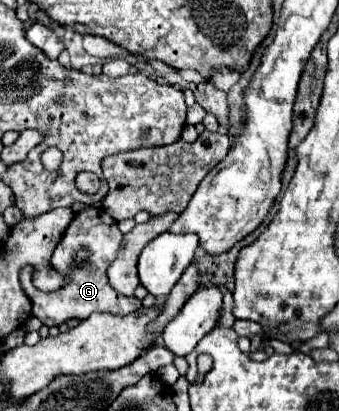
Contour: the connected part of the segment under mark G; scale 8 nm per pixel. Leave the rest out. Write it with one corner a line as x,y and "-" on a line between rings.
89,206
89,208
83,208
81,212
75,214
75,218
71,220
69,228
65,230
65,236
63,240
59,242
59,246
55,248
53,256
51,256
51,264
55,270
65,270
69,272
71,264
73,264
73,254
79,250
79,248
87,248
91,252
89,260
77,270
77,272
71,272
73,276
69,276
67,284
63,286
63,290
57,290
57,292
41,292
41,290
35,290
33,288
33,282
31,282
31,274
33,274
33,266
25,266
19,274
19,280
21,280
21,288
23,292
29,296
31,304
33,304
33,316
39,318
45,326
59,326
71,318
79,318
79,320
85,320
89,318
93,312
109,312
109,314
131,314
135,310
141,308
141,300
137,300
135,296
123,296
119,294
115,288
111,288
109,280
107,280
107,268
109,264
117,258
117,252
119,252
119,246
121,246
121,240
123,240
123,234
121,230
117,228
117,222
107,216
107,212
103,212
103,208
95,208
95,206

